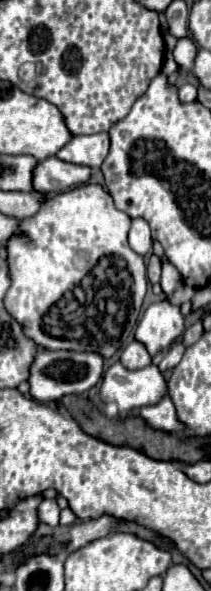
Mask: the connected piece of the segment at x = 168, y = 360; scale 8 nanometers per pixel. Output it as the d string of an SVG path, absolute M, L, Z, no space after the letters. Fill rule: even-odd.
M175 342L175 344L173 344L169 350L167 350L165 358L161 360L161 364L159 364L159 370L161 370L161 372L165 372L167 368L175 368L175 366L179 364L179 360L181 360L183 352L185 352L185 346L183 346L181 342Z

